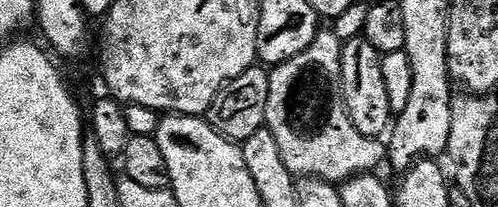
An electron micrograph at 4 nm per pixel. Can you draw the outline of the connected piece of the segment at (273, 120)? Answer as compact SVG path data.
M320 29L305 53L297 53L297 57L278 64L270 72L265 125L273 137L277 137L277 149L281 149L281 161L285 161L285 169L289 169L289 173L299 179L324 179L327 183L342 185L354 175L374 172L375 166L379 162L382 164L385 159L384 144L379 139L370 139L357 133L353 121L349 121L341 89L343 45L344 40L339 39L333 29Z

